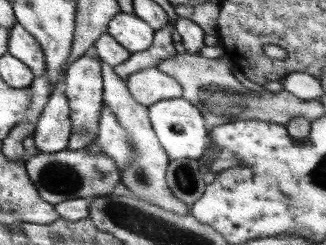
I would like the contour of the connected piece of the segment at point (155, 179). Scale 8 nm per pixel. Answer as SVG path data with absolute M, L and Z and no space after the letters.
M94 49L90 52L98 59L98 63L103 69L103 102L115 113L116 121L126 131L126 135L131 139L133 150L135 151L131 165L125 165L125 169L120 171L121 182L127 187L129 194L138 197L138 199L144 199L144 201L148 201L152 205L163 207L164 210L178 215L188 214L190 205L186 205L176 199L167 185L165 175L171 159L153 131L148 115L148 107L132 99L127 84L115 73L115 68L100 60Z

